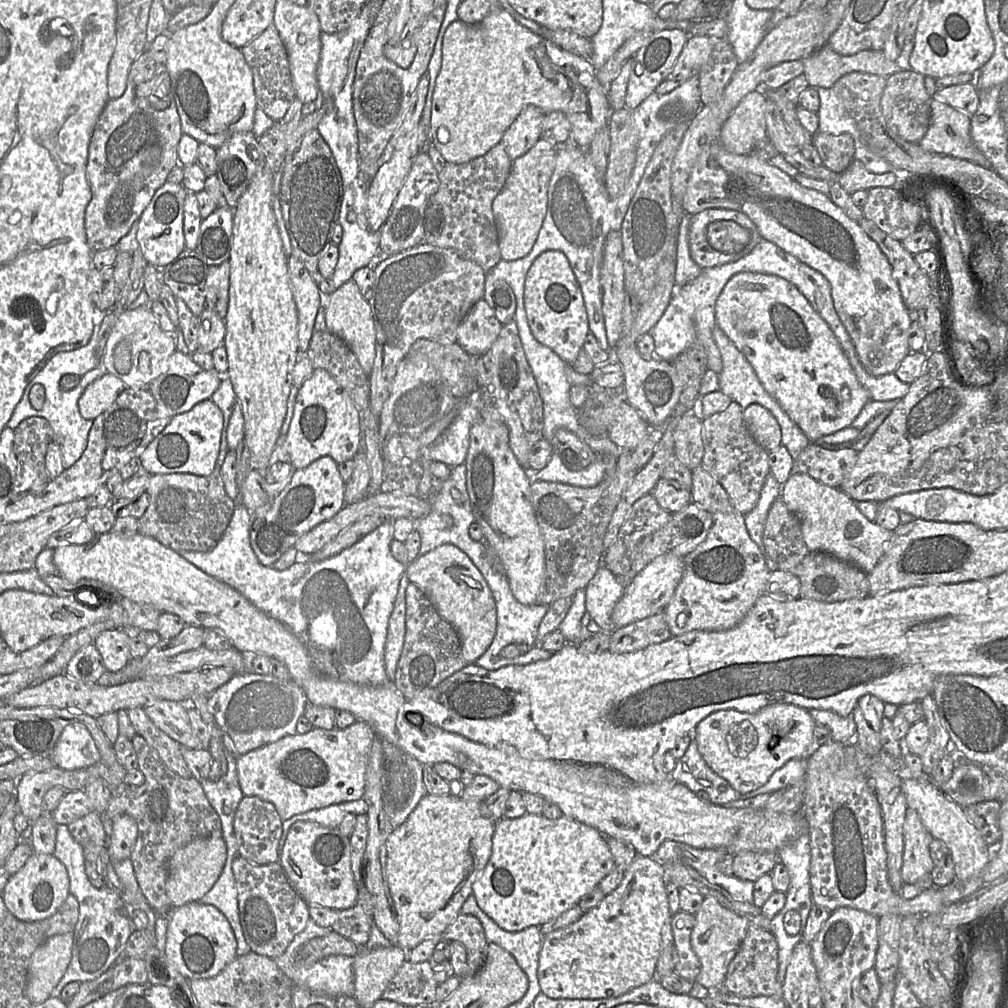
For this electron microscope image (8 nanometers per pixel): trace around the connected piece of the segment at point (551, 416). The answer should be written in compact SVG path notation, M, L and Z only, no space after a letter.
M518 305L518 312L516 309L514 320L526 359L530 365L543 403L543 438L552 441L558 429L566 429L587 444L597 455L613 455L617 458L621 449L607 435L594 436L581 425L580 409L574 408L569 399L571 385L566 375L566 369L569 365L550 348L542 345L533 337L528 325L524 305Z

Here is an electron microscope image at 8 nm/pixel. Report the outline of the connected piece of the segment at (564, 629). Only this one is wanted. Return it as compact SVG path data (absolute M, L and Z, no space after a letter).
M579 589L572 596L572 604L567 615L557 629L563 634L567 644L578 644L593 635L581 623L586 613L586 590Z

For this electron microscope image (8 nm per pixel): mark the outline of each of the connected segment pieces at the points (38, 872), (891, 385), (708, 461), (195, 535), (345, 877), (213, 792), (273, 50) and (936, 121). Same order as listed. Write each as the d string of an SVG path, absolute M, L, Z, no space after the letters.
M34 852L24 866L10 876L1 895L6 907L17 919L33 922L56 913L70 894L69 884L67 869L54 854Z
M860 362L851 367L873 401L901 400L909 391L910 384L903 383L894 373L874 377L867 373Z
M732 401L724 411L703 419L702 466L727 491L734 509L746 515L757 505L770 468L769 452L757 443L747 429L743 420L743 410L737 402Z
M216 467L208 476L190 473L151 475L146 492L149 505L138 519L138 533L156 539L177 553L212 551L221 540L235 508L235 501L227 495Z
M310 821L293 823L280 852L279 863L294 889L308 905L338 911L355 905L358 889L351 870L350 840L338 828L331 829Z
M225 751L225 758L227 761L226 774L217 781L210 780L209 778L199 781L209 803L215 809L218 816L219 813L222 813L224 804L231 804L230 807L233 813L235 813L239 802L244 796L238 782L237 758L234 758L227 751Z
M270 25L240 50L252 71L257 107L272 120L281 120L296 96L287 52L276 27Z
M933 98L929 128L918 145L929 152L951 155L992 169L990 161L974 144L970 128L969 115Z

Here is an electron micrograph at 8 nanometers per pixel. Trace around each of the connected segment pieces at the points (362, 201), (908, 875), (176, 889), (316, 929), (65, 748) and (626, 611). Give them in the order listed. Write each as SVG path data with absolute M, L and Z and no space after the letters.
M359 171L358 177L352 182L355 196L353 210L357 214L356 222L350 223L346 216L339 216L338 223L342 226L343 237L338 245L339 257L334 274L328 281L331 291L335 291L349 280L352 280L354 273L358 269L369 266L375 255L380 253L380 234L379 232L372 232L369 229L366 217L367 195L371 180L372 178L369 178L367 175L364 175Z
M907 808L903 825L904 849L901 875L905 884L929 879L933 869L929 845L933 838L917 812Z
M222 834L207 838L194 839L179 848L167 863L166 893L172 907L198 901L215 884L226 860L226 844Z
M309 919L304 930L298 933L292 942L287 947L286 951L280 957L274 959L281 971L285 971L287 976L291 979L294 985L305 988L320 996L326 996L336 999L338 996L345 995L352 997L354 995L354 971L353 962L354 957L333 955L316 961L310 966L297 967L294 965L293 959L298 948L307 941L317 938L325 937L331 932L330 928L323 928Z
M74 721L62 730L50 759L59 768L76 770L100 761L100 755L86 726Z
M666 553L649 563L625 588L623 596L616 603L611 619L615 628L627 626L636 621L662 613L674 596L684 571L684 557Z

